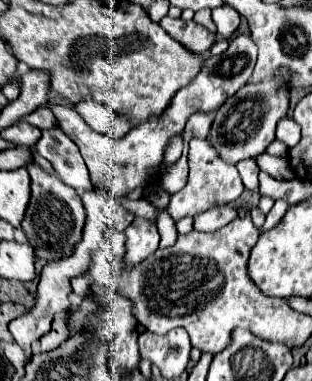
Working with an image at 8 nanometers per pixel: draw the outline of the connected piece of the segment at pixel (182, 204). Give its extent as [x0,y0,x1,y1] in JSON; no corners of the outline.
[169,138,245,220]

